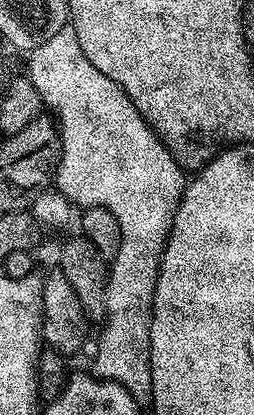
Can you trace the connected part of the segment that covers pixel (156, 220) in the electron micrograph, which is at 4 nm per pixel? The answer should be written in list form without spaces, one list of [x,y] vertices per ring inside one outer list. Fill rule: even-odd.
[[[71,25],[59,29],[51,41],[43,41],[39,49],[28,52],[27,78],[33,82],[42,104],[51,112],[61,137],[61,159],[57,163],[56,190],[65,195],[77,209],[102,207],[119,221],[121,244],[119,253],[111,260],[109,273],[109,308],[103,320],[101,336],[97,339],[97,356],[92,370],[102,379],[110,379],[132,395],[149,397],[153,394],[151,381],[151,317],[161,254],[173,224],[173,215],[185,190],[187,175],[163,141],[149,127],[148,121],[135,109],[131,97],[111,77],[106,77],[83,57],[79,37]]]

